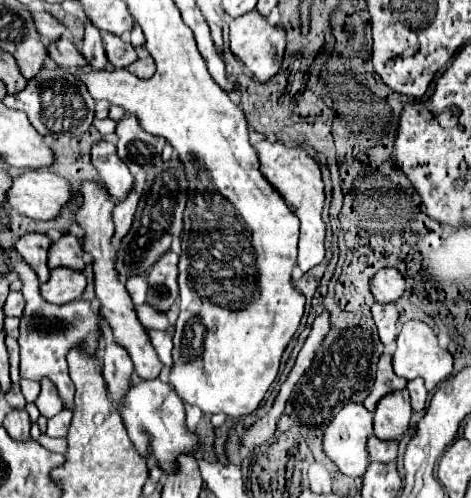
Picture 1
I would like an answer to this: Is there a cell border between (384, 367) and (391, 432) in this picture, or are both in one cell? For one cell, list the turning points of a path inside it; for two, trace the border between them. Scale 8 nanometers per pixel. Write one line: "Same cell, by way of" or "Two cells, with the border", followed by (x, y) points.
Two cells, with the border (374, 413), (377, 404), (379, 403), (379, 400), (382, 400), (385, 396), (391, 395), (391, 392), (404, 391), (404, 389), (406, 389)

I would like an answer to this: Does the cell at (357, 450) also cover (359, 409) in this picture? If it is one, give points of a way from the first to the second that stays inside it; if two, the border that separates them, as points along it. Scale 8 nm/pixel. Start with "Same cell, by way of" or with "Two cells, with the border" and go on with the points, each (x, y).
Same cell, by way of (351, 417)

